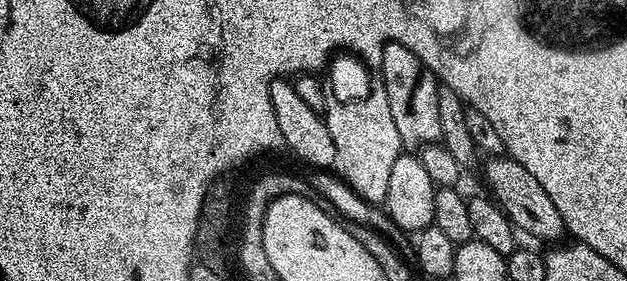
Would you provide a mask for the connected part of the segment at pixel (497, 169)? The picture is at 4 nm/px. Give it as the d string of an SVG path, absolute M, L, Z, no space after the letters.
M493 154L486 160L489 161L485 164L485 180L493 190L492 199L509 215L514 229L521 234L526 232L537 240L560 241L566 235L563 214L559 214L555 202L551 202L551 194L543 190L543 185L535 178L535 174L531 174L531 170L527 170L525 164L508 154Z

